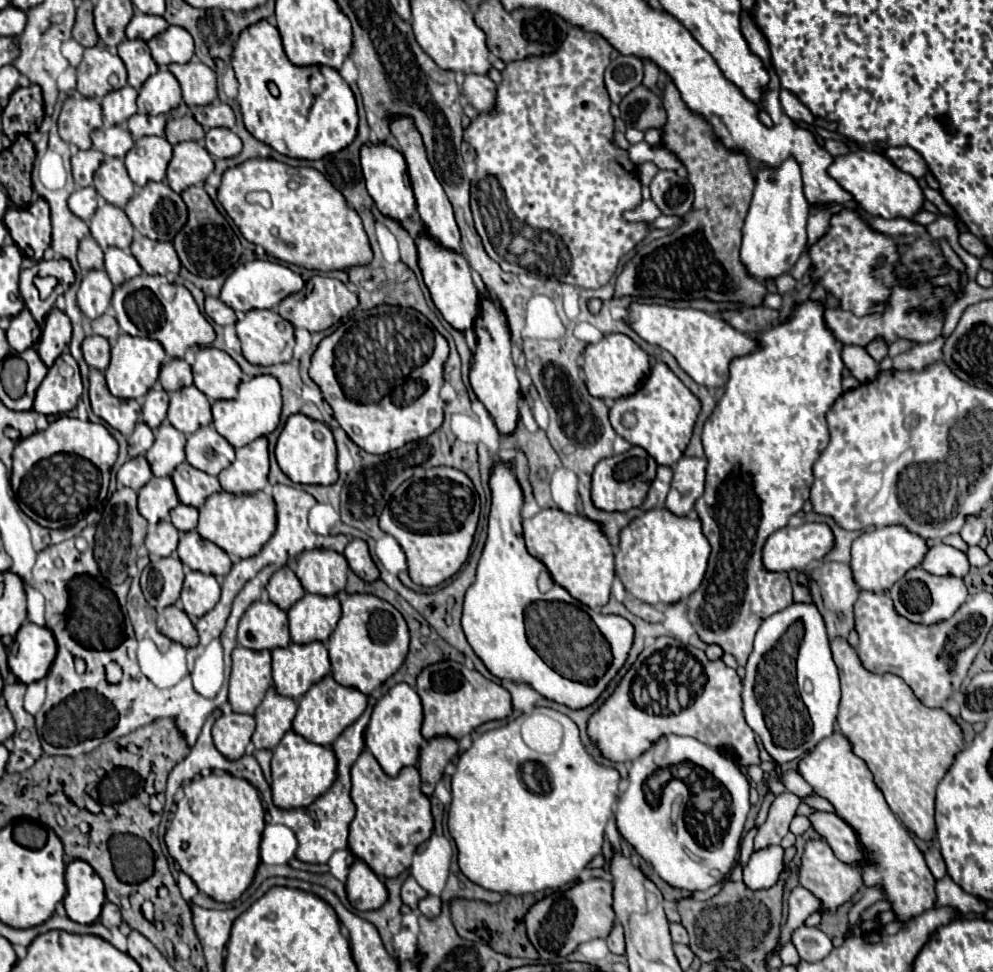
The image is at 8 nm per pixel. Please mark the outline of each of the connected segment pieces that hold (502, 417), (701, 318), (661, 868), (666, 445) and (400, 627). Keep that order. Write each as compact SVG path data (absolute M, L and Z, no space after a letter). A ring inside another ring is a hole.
M481 298L481 314L475 322L475 336L477 336L477 350L473 354L473 366L471 366L471 376L469 376L471 388L475 396L481 400L481 404L487 408L491 418L495 420L499 434L513 436L519 422L521 390L519 390L517 366L513 364L513 358L511 358L509 328L507 328L503 312L493 304L493 300Z
M631 302L627 308L627 324L649 344L661 346L675 356L679 366L701 386L717 388L727 382L729 360L749 354L757 348L757 340L737 332L719 316L711 316L693 308L673 308L665 304L641 304Z
M669 734L663 756L651 748L631 764L629 782L615 806L615 822L623 840L627 840L671 888L697 892L723 882L733 870L749 808L749 782L731 758L695 738ZM683 762L699 770L697 786L689 786L681 778L671 778L663 786L659 802L649 802L643 790L645 782L659 768Z
M657 362L643 390L615 400L613 408L609 410L609 420L621 438L647 450L647 454L651 454L659 466L673 466L689 444L699 410L699 400L685 388L685 384L663 362Z
M339 594L341 620L329 636L327 650L331 658L333 678L343 686L355 686L363 694L379 688L391 674L399 670L409 650L409 630L403 616L387 600L373 594Z

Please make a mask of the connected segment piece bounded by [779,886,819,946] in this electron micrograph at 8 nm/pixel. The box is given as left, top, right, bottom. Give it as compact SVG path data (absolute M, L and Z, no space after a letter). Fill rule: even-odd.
M797 886L791 890L789 896L789 918L787 924L781 928L779 934L779 946L787 944L793 936L793 932L805 922L807 916L811 916L819 908L819 900L812 894L809 894L805 888Z

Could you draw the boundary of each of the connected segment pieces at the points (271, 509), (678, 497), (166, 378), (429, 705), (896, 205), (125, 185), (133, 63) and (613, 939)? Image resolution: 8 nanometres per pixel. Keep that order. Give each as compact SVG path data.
M221 490L215 496L209 496L203 508L199 508L197 532L205 540L223 548L231 558L247 558L259 552L261 546L275 532L275 502L265 492L229 494Z
M683 456L677 462L673 470L671 490L667 494L667 504L665 504L673 514L687 516L693 510L697 498L703 494L705 468L707 468L705 458Z
M169 358L161 368L159 382L167 392L179 390L183 386L191 386L193 384L191 366L183 358Z
M437 662L417 676L417 694L421 696L425 718L423 718L423 738L433 736L451 736L459 740L465 734L471 734L477 726L489 722L489 720L503 720L511 716L513 702L511 694L505 686L495 684L493 680L487 680L477 670L469 670L459 662Z
M853 150L843 156L835 156L827 174L853 196L853 200L869 214L881 218L913 218L923 204L923 192L917 180L899 168L895 168L885 156L869 150Z
M105 158L95 172L93 186L109 204L119 208L123 208L123 204L135 194L135 184L131 182L121 158Z
M123 40L119 44L119 56L127 66L127 82L139 90L141 84L159 70L147 44L143 40Z
M615 924L609 938L607 938L607 946L613 954L625 954L625 936L623 936L623 926Z

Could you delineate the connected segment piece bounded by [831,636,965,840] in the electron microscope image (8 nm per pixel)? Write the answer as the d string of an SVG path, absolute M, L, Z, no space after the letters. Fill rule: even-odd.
M835 638L831 640L833 660L839 668L841 676L841 704L837 724L841 734L851 742L851 750L867 764L873 774L877 788L883 792L887 806L891 812L903 822L905 828L915 832L923 840L931 840L935 836L935 788L953 764L957 752L965 748L963 732L959 724L943 710L943 708L927 708L913 692L907 688L907 682L895 674L875 674L863 668L857 650L845 640Z

